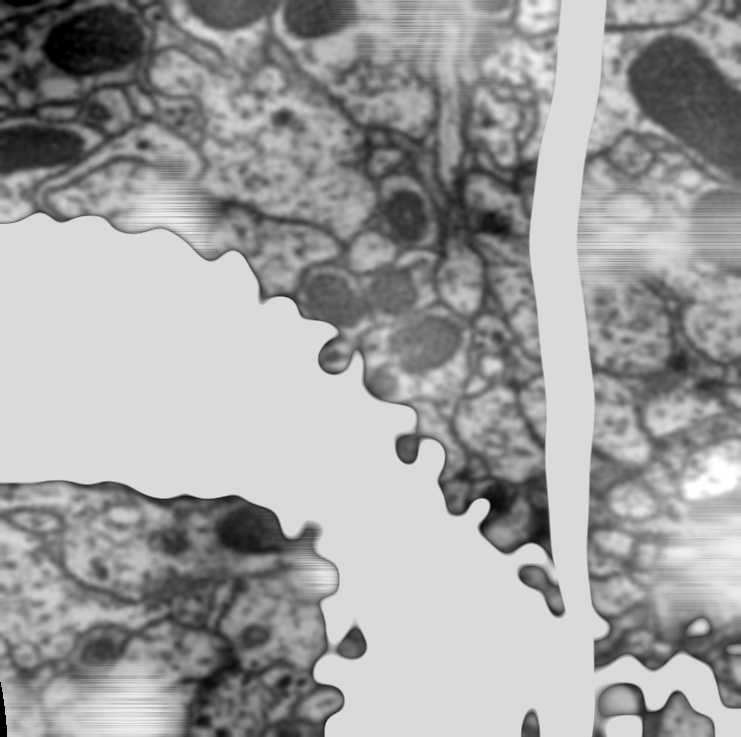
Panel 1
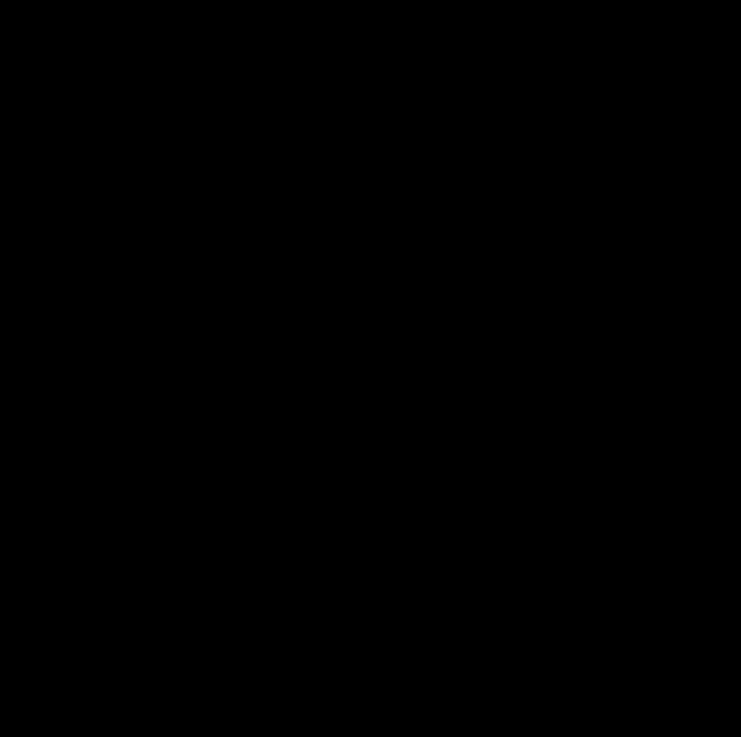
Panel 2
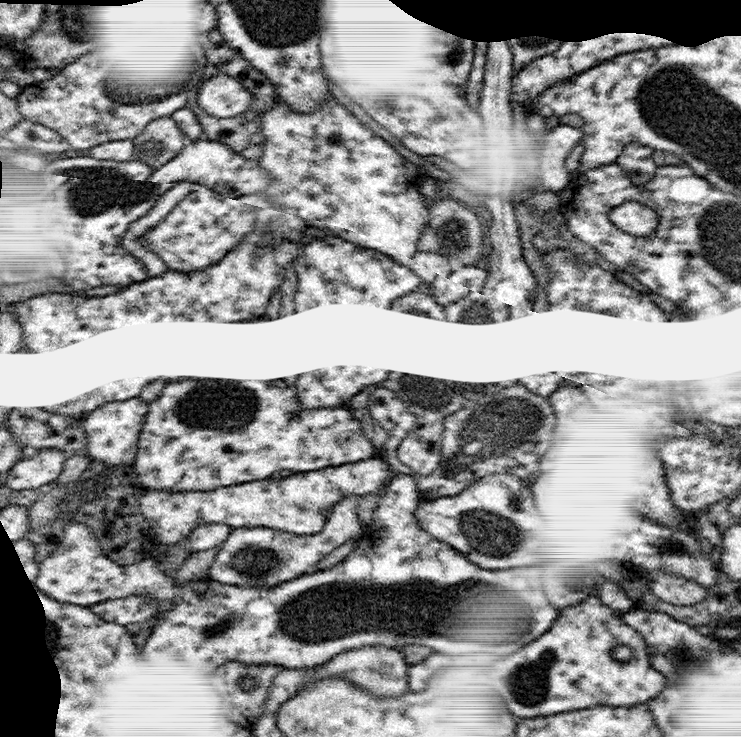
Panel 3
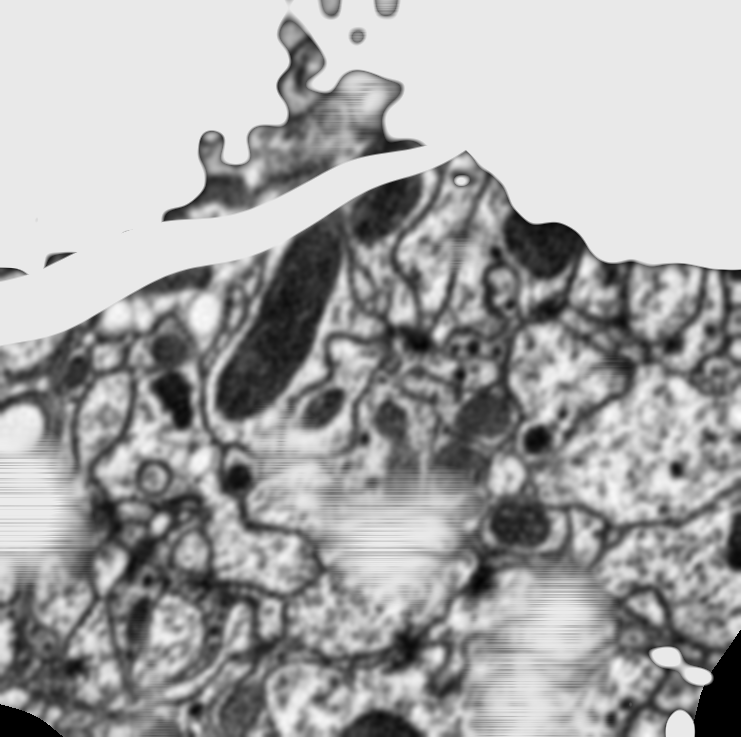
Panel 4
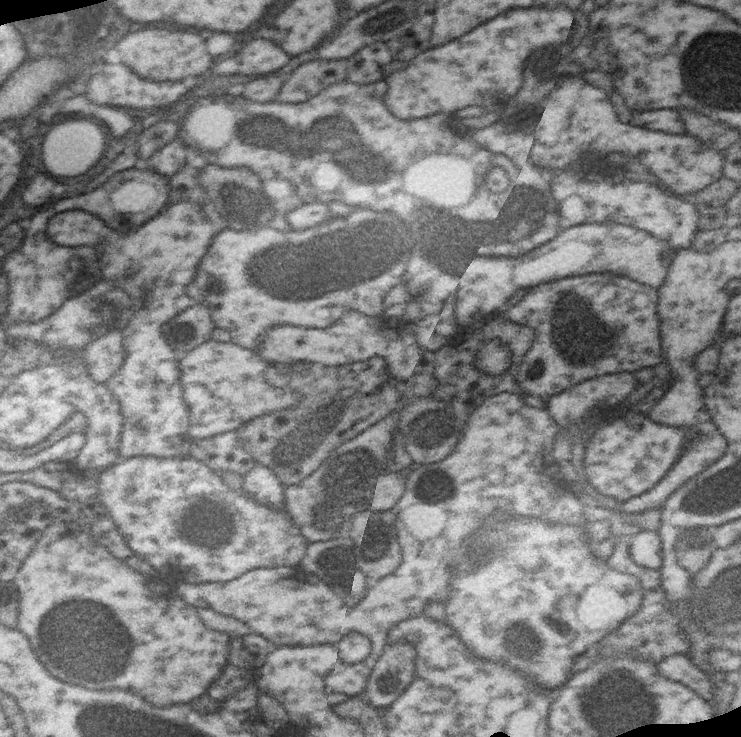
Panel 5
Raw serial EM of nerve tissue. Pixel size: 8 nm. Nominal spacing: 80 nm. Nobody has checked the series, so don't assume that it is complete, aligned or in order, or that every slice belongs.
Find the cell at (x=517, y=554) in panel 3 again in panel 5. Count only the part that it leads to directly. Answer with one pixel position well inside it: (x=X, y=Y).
(x=353, y=337)

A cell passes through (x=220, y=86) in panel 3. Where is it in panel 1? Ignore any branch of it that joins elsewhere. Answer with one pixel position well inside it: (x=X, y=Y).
(x=271, y=140)

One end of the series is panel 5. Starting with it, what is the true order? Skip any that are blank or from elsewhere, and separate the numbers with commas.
5, 4, 1, 3

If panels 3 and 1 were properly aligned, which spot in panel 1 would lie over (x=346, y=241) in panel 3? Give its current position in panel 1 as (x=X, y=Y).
(x=260, y=215)

